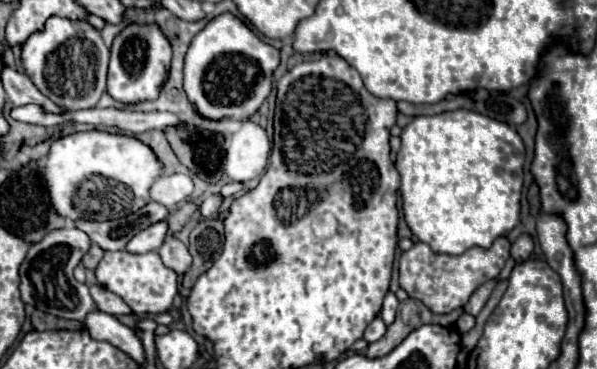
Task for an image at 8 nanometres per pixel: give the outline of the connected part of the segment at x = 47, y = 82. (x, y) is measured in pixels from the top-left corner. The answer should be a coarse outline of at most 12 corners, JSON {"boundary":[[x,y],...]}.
{"boundary":[[49,17],[23,47],[35,87],[95,107],[109,47],[87,21]]}

